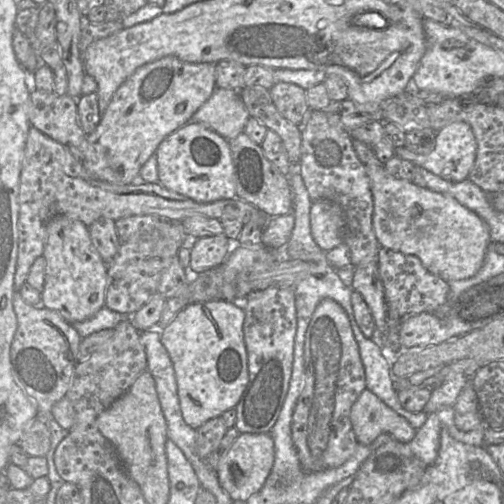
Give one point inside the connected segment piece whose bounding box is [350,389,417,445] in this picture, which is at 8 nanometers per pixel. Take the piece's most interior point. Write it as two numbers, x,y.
370,417

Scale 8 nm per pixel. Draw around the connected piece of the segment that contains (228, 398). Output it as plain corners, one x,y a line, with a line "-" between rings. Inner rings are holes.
210,300
183,307
170,324
161,330
161,342
173,363
182,416
186,424
197,429
208,420
234,409
249,380
247,350
243,324
245,310
234,302

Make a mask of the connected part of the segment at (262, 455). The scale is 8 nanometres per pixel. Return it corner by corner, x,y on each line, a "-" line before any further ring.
241,433
219,457
215,472
221,487
234,501
245,501
265,484
274,464
274,440
268,433

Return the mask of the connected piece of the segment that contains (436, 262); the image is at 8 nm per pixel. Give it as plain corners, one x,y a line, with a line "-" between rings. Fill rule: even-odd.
369,147
365,167
373,197
373,229
382,248
418,257
430,273
446,282
469,278
480,269
490,241
489,227
482,218
449,195
417,186
413,182
388,173
384,163

